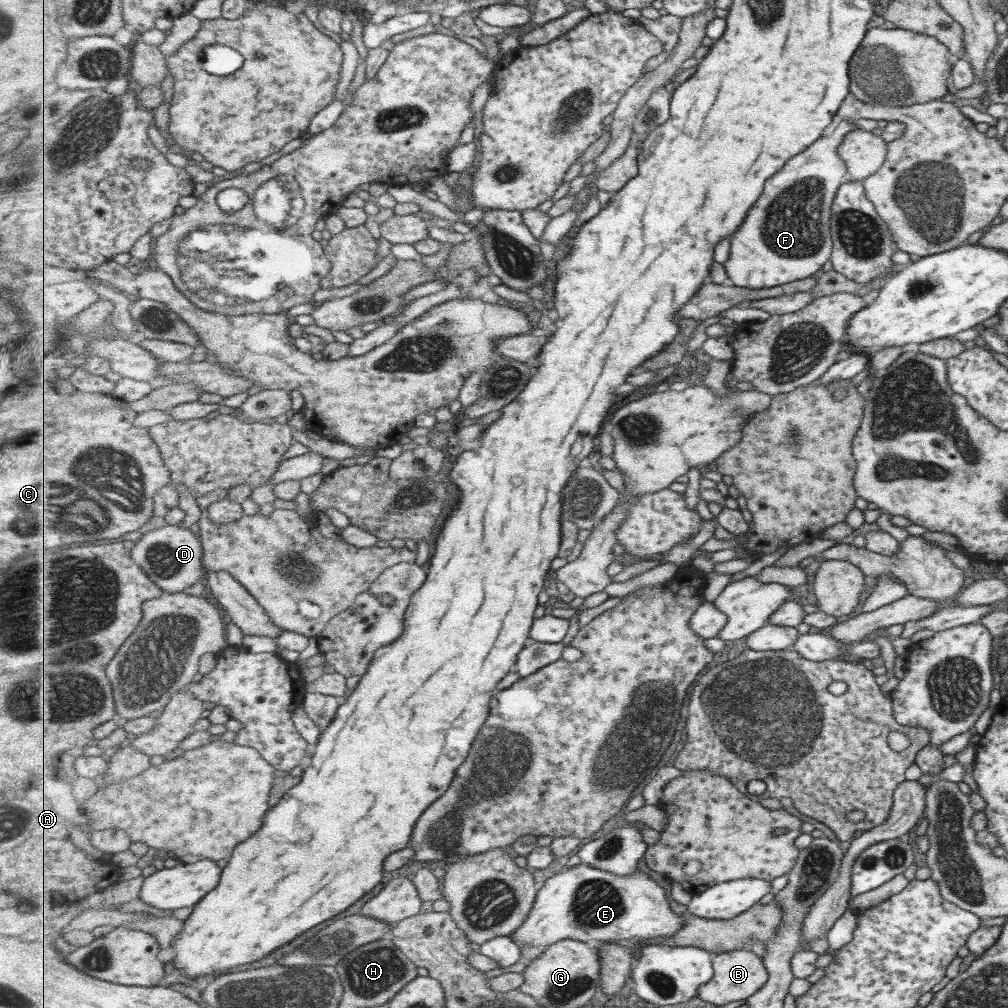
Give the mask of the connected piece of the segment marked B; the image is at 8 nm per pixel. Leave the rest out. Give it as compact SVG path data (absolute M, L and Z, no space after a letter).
M733 950L720 952L715 957L716 975L700 990L700 997L712 1004L724 1006L738 1000L748 1000L760 992L766 986L771 977L769 968L765 965L765 959L755 950Z

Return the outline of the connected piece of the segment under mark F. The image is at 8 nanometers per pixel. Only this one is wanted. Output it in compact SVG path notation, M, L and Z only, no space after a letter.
M843 120L838 124L838 127L828 138L822 137L813 146L809 147L806 151L802 152L802 155L794 157L790 160L790 163L786 165L776 176L774 180L770 180L770 184L766 186L766 196L762 196L762 200L758 200L758 208L754 208L754 212L750 212L750 220L746 220L746 224L740 228L738 236L734 236L734 250L732 250L732 256L730 260L725 264L727 274L729 276L730 283L736 286L744 286L744 288L774 288L774 286L780 286L793 283L794 281L802 280L802 278L809 278L812 274L816 274L828 260L830 260L830 250L832 250L832 236L830 236L830 206L832 206L832 200L836 196L837 191L840 190L840 186L847 180L848 167L846 162L841 158L841 146L845 143L845 138L854 130L860 130L854 125L854 120Z

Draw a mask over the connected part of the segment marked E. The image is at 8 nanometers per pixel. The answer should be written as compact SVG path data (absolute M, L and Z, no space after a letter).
M584 862L572 868L564 868L545 882L538 893L537 903L526 924L511 937L514 942L526 950L530 944L552 947L553 944L566 939L599 943L601 941L630 940L630 938L672 937L677 936L686 925L687 918L684 914L672 910L666 890L644 872L637 870L633 874L614 874L602 868L594 868L593 864Z

